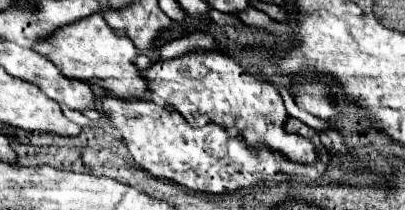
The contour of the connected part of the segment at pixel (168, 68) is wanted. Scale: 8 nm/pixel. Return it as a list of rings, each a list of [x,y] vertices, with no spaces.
[[[187,51],[183,57],[153,63],[143,73],[143,79],[147,81],[147,91],[159,95],[171,107],[181,111],[185,121],[193,127],[221,123],[229,135],[241,135],[249,145],[267,145],[273,151],[281,151],[291,161],[305,165],[317,161],[315,145],[309,139],[283,129],[289,115],[279,91],[267,81],[247,75],[231,57],[215,51]]]

